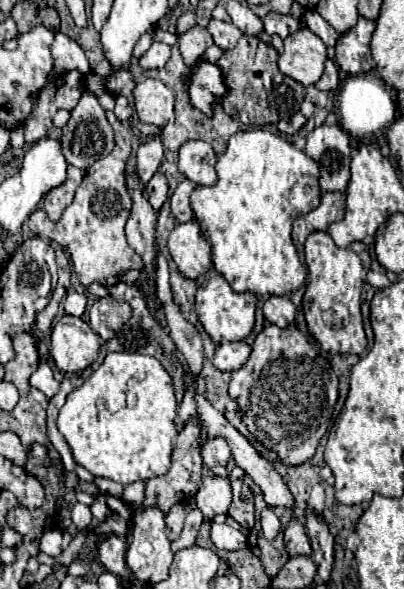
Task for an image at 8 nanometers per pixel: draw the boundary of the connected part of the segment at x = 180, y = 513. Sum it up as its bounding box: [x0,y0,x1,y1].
[166,503,184,541]

